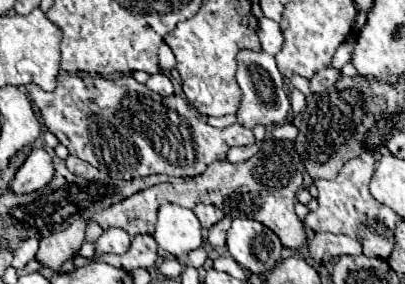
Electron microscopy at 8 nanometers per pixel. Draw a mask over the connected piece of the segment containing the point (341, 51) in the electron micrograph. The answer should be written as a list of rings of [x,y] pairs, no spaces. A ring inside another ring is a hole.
[[[355,33],[351,35],[351,39],[349,39],[347,43],[343,43],[343,45],[335,51],[335,55],[333,55],[329,67],[333,67],[333,69],[341,69],[345,63],[351,61],[351,41],[355,41]]]

